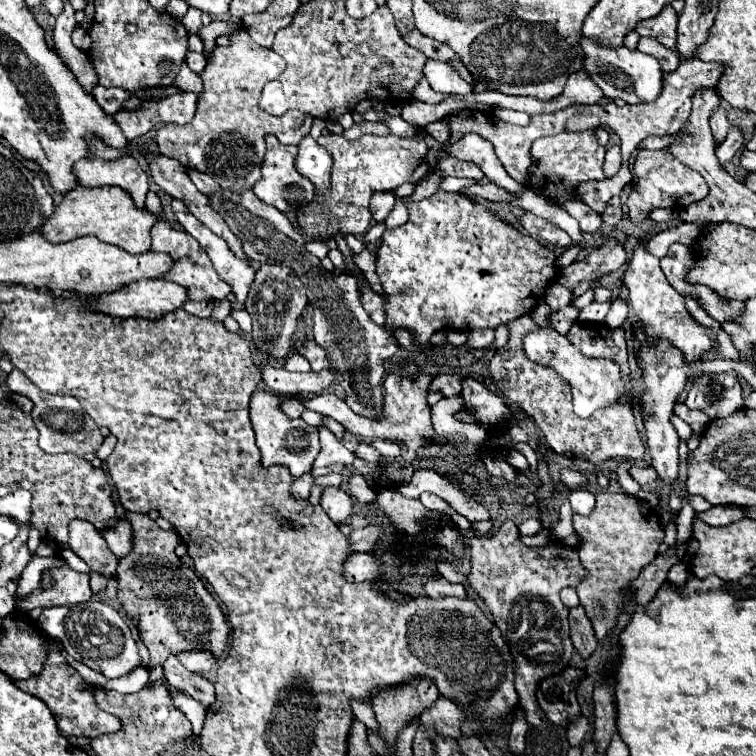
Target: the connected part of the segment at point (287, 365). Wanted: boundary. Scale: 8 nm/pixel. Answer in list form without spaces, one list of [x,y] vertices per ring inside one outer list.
[[[294,353],[284,361],[284,369],[288,369],[288,371],[310,371],[310,365],[302,355]]]

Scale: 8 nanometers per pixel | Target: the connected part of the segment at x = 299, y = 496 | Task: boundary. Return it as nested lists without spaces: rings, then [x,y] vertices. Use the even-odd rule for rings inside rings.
[[[304,473],[300,479],[292,481],[292,485],[290,485],[290,497],[294,501],[306,501],[310,497],[312,483],[314,483],[314,477],[310,473]]]

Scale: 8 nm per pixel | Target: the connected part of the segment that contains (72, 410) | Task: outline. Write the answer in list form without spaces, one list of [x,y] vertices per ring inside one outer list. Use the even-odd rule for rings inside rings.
[[[14,369],[8,375],[8,389],[26,395],[28,399],[32,399],[34,409],[32,409],[32,419],[40,431],[40,447],[46,453],[58,455],[58,453],[74,453],[84,457],[86,453],[94,453],[100,443],[102,443],[102,433],[98,429],[98,425],[90,419],[90,415],[82,409],[82,405],[74,399],[74,397],[66,397],[66,395],[52,395],[46,391],[40,391],[20,369]]]

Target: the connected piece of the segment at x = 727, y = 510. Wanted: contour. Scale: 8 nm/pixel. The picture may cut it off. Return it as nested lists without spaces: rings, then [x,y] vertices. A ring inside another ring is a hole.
[[[710,507],[708,511],[704,513],[696,513],[698,519],[702,519],[704,523],[708,525],[716,525],[716,527],[722,527],[722,525],[728,525],[728,523],[734,523],[736,519],[742,519],[744,517],[744,511],[740,507]]]

